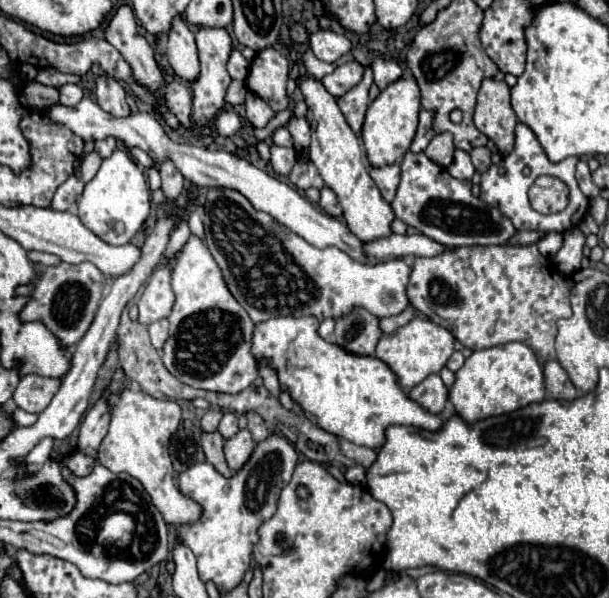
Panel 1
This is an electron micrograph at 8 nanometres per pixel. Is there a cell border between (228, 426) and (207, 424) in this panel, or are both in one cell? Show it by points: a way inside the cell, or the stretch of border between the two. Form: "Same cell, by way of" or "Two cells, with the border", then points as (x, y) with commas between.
Two cells, with the border (217, 430), (218, 425), (220, 424), (222, 417), (224, 416), (224, 412)

